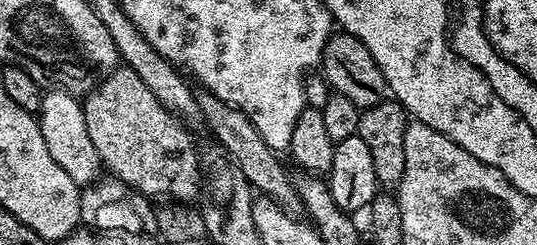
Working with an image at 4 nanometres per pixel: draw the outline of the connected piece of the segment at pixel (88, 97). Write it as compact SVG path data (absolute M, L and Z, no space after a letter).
M121 65L116 71L106 75L92 91L84 96L85 120L87 121L87 137L91 137L91 145L95 145L95 153L99 153L101 166L112 178L118 179L138 194L150 201L172 201L192 204L193 198L203 191L203 176L198 148L193 148L190 132L175 116L153 96L151 89L139 81L139 73L130 67Z

